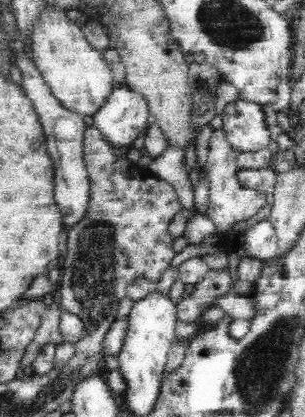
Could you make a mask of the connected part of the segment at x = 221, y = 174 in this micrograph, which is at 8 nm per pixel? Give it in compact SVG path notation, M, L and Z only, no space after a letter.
M214 129L209 141L208 158L206 169L209 173L209 201L206 215L215 225L214 236L219 238L219 246L225 250L233 250L239 244L239 234L235 230L241 220L251 220L255 214L266 206L267 195L255 189L249 189L242 186L238 179L237 173L244 169L260 169L273 165L273 156L265 147L257 152L235 152L229 148L223 129Z

